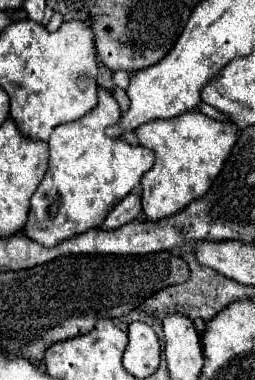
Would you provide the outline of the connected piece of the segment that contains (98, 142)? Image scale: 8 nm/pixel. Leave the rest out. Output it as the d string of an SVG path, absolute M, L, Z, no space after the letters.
M98 88L98 106L94 110L90 110L86 116L82 116L80 120L74 122L66 122L60 124L52 130L52 136L48 140L50 146L50 164L48 164L48 172L44 174L40 186L36 188L34 196L32 196L32 206L30 206L30 216L26 222L26 234L44 244L44 246L56 246L60 240L72 238L76 234L82 234L88 228L96 228L102 226L104 218L108 216L108 212L126 196L130 194L134 188L138 188L140 178L144 172L148 172L154 166L154 152L150 148L144 146L132 146L128 144L124 138L108 138L106 136L106 128L116 126L120 120L120 108L116 104L116 98L112 96L110 90L106 88Z

